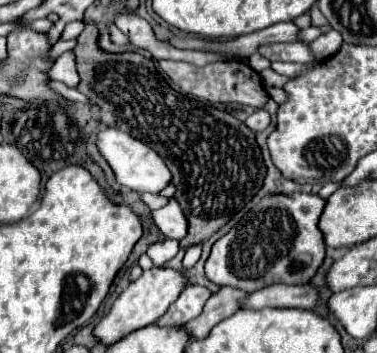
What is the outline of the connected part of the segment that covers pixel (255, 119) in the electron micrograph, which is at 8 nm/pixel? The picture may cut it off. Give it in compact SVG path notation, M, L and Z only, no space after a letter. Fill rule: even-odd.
M258 109L258 111L254 111L244 123L246 123L246 127L250 127L252 131L262 131L264 127L268 127L270 115L268 115L264 109Z

